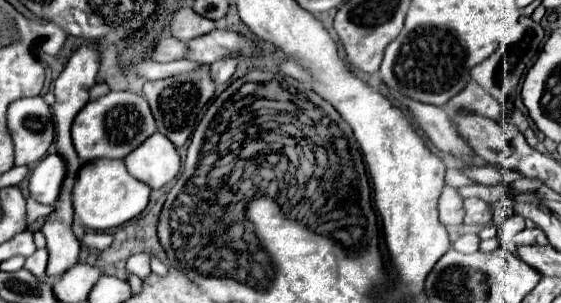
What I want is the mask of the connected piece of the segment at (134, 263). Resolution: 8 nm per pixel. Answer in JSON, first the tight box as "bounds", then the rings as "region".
{"bounds":[128,255,150,279],"region":[[[132,255],[128,263],[128,271],[138,275],[140,279],[146,279],[150,275],[150,257],[148,255]]]}

